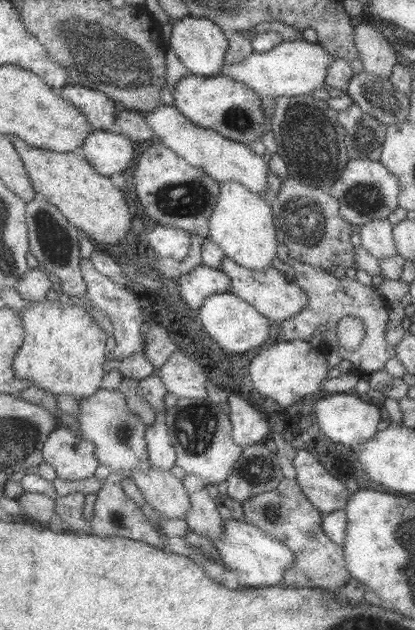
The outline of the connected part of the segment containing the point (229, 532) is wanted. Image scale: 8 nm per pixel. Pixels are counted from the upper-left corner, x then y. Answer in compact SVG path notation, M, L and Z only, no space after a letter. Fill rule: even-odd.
M236 519L225 521L222 538L211 540L219 555L222 556L227 574L237 573L239 588L282 586L284 571L290 568L297 559L289 547L274 538L270 533Z

